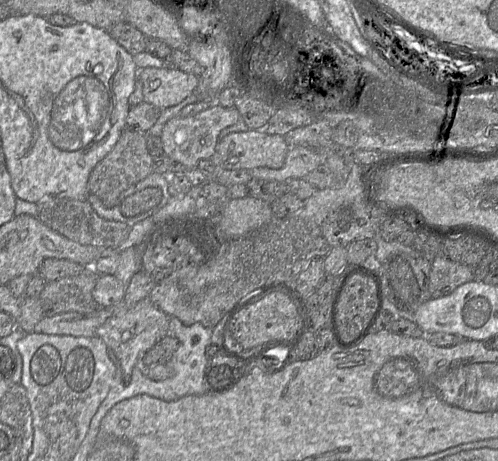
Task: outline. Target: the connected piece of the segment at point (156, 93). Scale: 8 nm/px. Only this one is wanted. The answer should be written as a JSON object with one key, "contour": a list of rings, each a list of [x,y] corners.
{"contour":[[[175,66],[139,69],[143,99],[160,109],[178,105],[196,91],[199,77]]]}

